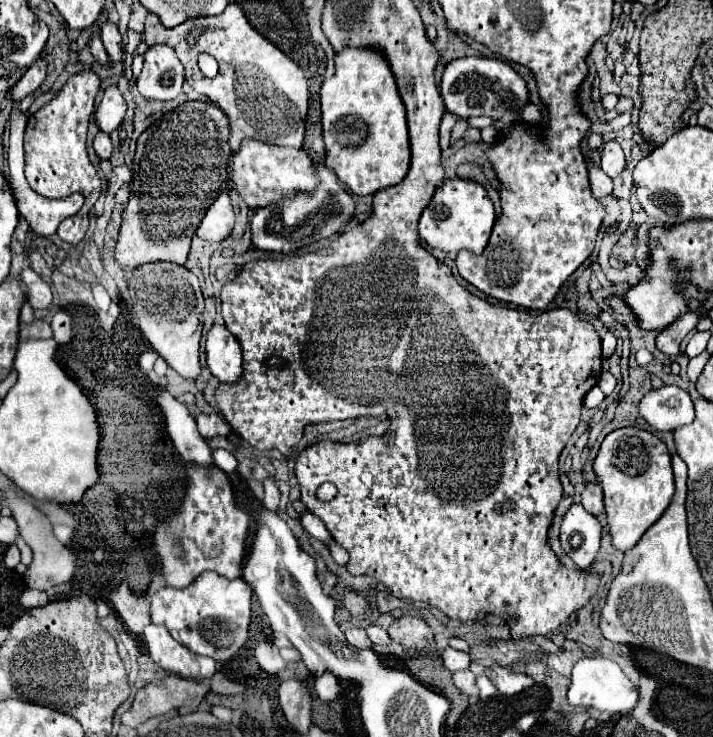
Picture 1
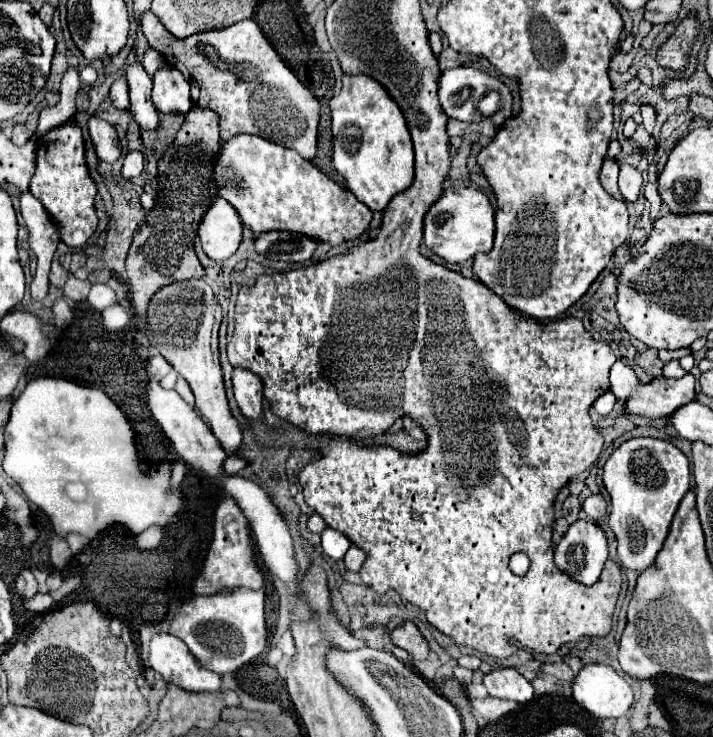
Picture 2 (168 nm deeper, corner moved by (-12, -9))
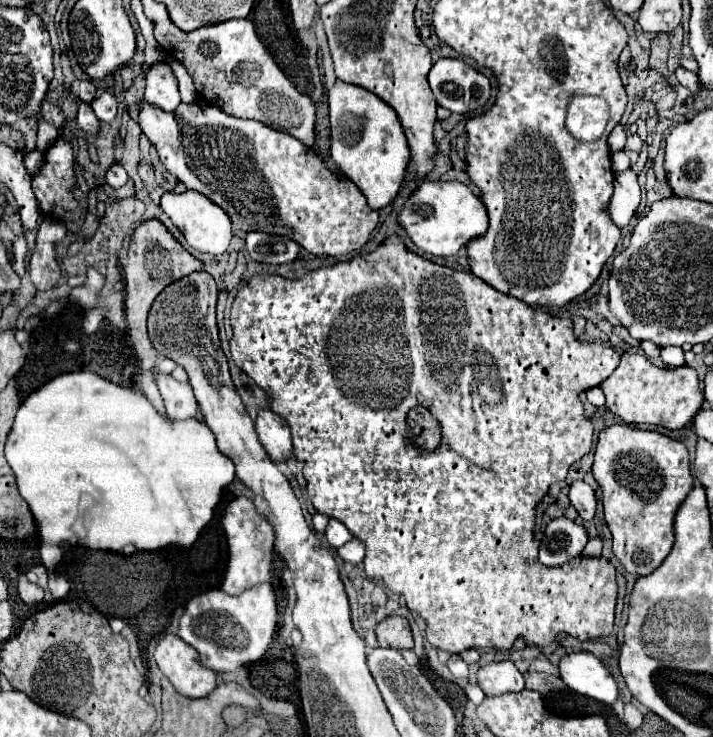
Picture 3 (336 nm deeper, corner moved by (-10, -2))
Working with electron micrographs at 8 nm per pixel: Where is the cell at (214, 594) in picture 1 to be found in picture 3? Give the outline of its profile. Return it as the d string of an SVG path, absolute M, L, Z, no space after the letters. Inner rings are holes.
M270 583L256 585L240 595L228 595L220 589L206 591L194 597L180 619L178 637L192 645L200 653L200 663L216 673L236 671L246 663L260 661L276 633L278 607L276 595Z

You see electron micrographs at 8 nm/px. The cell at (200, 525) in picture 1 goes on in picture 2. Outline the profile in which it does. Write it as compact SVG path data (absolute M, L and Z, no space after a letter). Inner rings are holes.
M224 496L220 500L220 504L216 506L212 542L210 542L208 554L202 562L202 570L192 584L192 592L194 594L214 594L222 588L236 588L236 586L258 590L258 588L264 586L264 574L260 572L260 568L256 564L254 542L252 542L252 536L250 536L248 520L240 512L238 504L232 498Z

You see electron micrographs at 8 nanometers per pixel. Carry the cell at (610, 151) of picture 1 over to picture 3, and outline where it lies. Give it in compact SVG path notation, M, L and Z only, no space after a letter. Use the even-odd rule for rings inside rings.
M632 169L616 173L614 195L608 201L608 215L620 229L630 223L640 205L640 187Z

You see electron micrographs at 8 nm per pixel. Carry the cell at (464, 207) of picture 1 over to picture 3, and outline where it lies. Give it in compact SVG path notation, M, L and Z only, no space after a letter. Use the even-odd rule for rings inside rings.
M422 181L402 205L398 213L398 225L408 233L408 237L418 249L430 255L448 257L456 255L466 245L466 241L478 237L482 231L488 229L488 213L482 201L464 183Z

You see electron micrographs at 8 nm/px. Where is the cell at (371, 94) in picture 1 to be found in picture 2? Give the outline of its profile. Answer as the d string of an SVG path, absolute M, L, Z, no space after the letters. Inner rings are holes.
M344 74L344 86L338 96L330 100L332 110L332 134L334 134L334 156L332 164L338 170L340 176L344 176L348 190L370 210L382 212L390 198L404 192L414 182L414 148L410 140L410 132L404 120L404 114L400 112L396 100L388 94L384 86L380 86L372 76L356 74L348 76Z

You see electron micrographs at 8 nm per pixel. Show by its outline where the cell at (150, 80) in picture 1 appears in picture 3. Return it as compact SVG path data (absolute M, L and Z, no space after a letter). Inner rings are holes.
M154 63L146 73L144 101L160 107L162 111L174 111L180 105L178 81L168 63Z

